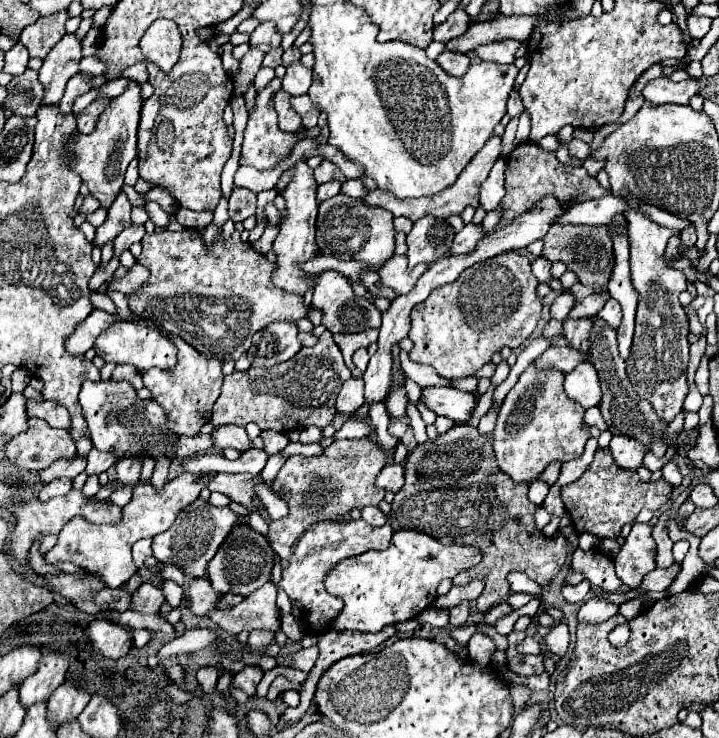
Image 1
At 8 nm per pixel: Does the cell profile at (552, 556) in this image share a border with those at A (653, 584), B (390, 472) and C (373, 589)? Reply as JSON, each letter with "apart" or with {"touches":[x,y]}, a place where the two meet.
{"A":"apart","B":{"touches":[404,478]},"C":{"touches":[447,544]}}

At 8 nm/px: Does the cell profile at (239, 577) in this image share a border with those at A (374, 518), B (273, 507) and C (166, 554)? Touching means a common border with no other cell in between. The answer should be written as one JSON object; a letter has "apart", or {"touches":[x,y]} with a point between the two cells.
{"A":"apart","B":"apart","C":{"touches":[222,544]}}

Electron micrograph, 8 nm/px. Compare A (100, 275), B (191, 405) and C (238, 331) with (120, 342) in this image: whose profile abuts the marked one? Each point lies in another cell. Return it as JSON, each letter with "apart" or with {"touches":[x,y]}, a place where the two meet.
{"A":"apart","B":{"touches":[176,357]},"C":{"touches":[149,323]}}

